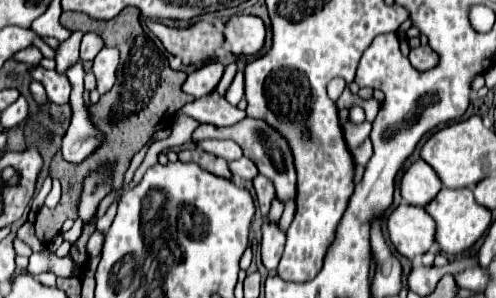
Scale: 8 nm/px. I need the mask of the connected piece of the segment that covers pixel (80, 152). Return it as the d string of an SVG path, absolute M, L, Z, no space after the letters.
M82 61L68 67L66 77L72 85L72 95L70 95L72 121L62 139L62 155L70 163L82 163L94 149L98 149L102 145L102 133L98 133L96 125L90 121L88 103L82 97L82 93L84 93Z

